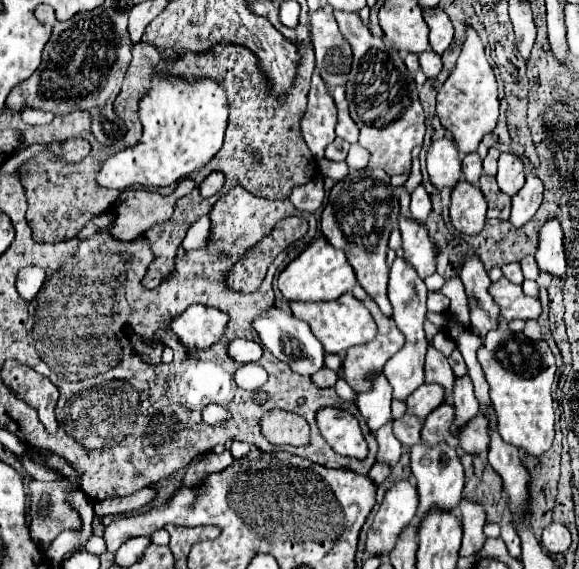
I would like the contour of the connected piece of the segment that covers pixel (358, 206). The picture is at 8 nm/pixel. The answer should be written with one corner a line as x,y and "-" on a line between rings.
369,167
361,171
349,171
349,175
343,181
337,181
329,193
329,203
325,205
321,215
323,235
333,247
345,251
347,261
357,275
357,281
371,295
371,299
375,299
375,303
387,317
391,317
393,307
387,297
389,269
385,263
385,253
387,253
387,239
393,229
393,223
397,223
397,217
399,217
399,201
389,175
381,169
369,169

